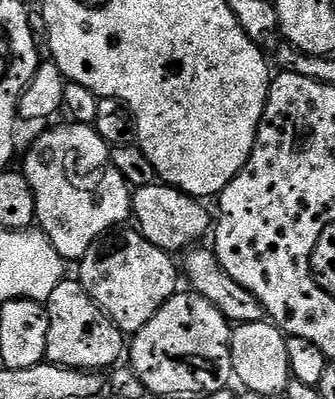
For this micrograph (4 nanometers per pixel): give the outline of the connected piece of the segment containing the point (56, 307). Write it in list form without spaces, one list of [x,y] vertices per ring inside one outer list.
[[[65,279],[54,287],[46,302],[48,310],[48,334],[46,335],[46,357],[53,365],[64,369],[85,371],[108,371],[126,353],[126,335],[94,303],[92,296],[76,279]]]

